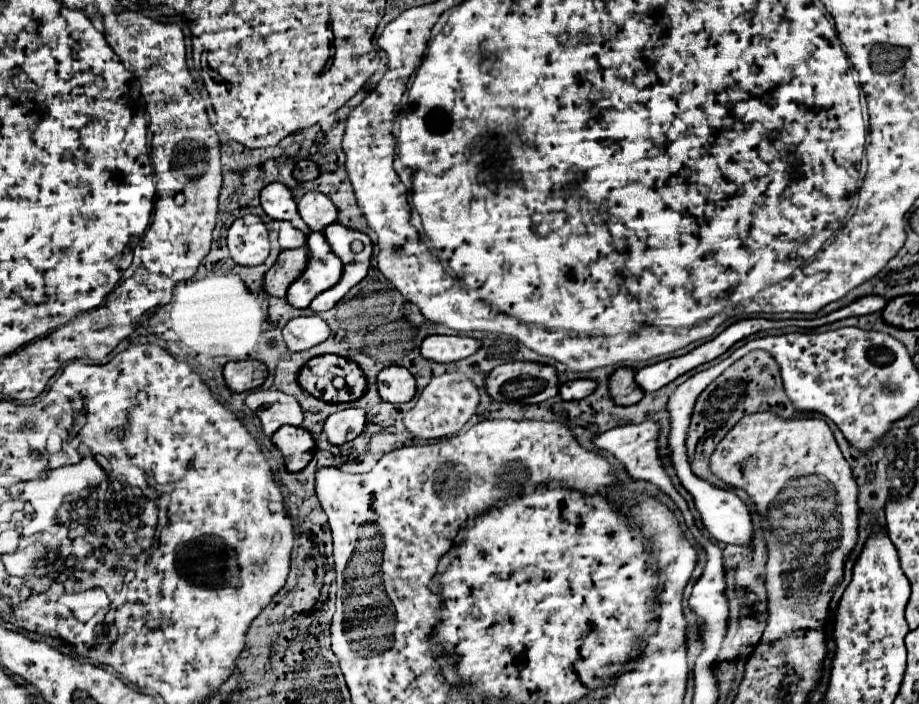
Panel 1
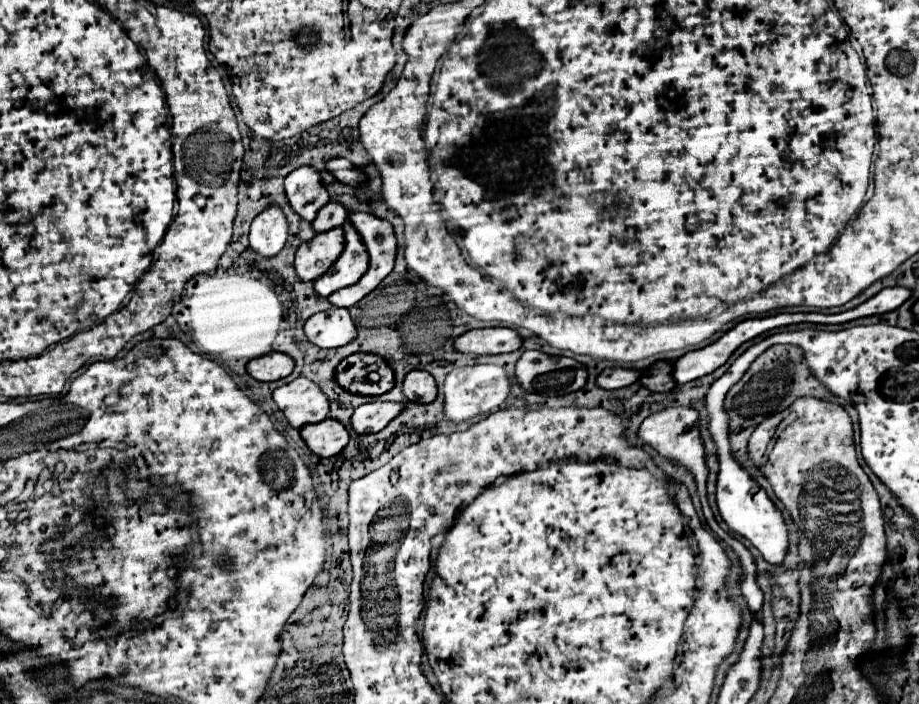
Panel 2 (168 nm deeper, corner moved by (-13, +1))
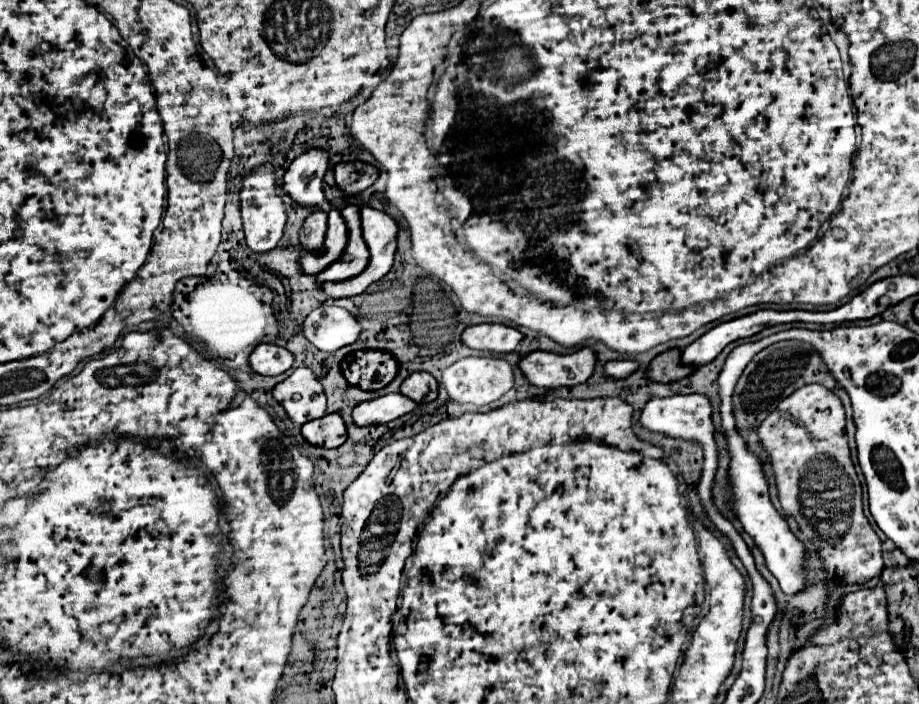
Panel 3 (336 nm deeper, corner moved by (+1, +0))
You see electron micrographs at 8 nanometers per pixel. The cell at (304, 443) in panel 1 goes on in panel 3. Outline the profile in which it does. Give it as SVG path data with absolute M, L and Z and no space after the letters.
M326 414L302 426L302 436L318 448L338 448L346 440L346 426L340 414Z

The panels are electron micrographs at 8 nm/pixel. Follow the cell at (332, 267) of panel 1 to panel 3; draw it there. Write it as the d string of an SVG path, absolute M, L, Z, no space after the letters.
M352 204L344 206L342 218L348 226L348 244L336 262L332 262L326 270L316 274L318 286L322 286L324 282L340 282L352 278L354 274L360 274L368 264L368 248L360 234L360 208Z

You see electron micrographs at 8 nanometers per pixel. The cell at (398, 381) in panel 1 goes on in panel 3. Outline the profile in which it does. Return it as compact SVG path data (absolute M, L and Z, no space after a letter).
M414 372L402 382L400 394L404 394L406 398L412 398L418 404L426 404L436 398L438 382L426 372Z

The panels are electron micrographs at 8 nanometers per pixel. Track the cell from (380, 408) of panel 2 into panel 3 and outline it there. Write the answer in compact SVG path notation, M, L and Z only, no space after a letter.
M386 394L376 400L360 402L352 410L352 418L356 426L372 426L372 424L386 424L392 422L410 410L414 410L418 404L410 398L404 398L402 394Z

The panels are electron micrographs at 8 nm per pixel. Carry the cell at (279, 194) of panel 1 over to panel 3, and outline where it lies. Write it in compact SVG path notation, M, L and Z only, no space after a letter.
M308 150L296 158L284 172L282 190L300 206L320 208L324 212L332 210L332 204L322 192L322 178L328 168L328 158L320 150Z

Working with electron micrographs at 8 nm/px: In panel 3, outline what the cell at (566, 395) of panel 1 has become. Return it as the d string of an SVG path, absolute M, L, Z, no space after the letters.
M614 360L614 362L604 364L604 376L620 380L620 378L628 378L636 368L638 364L632 360Z

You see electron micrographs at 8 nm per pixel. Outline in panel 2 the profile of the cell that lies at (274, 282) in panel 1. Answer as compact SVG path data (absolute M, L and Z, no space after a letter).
M342 227L320 233L310 241L304 241L296 253L296 273L302 281L316 281L342 253Z

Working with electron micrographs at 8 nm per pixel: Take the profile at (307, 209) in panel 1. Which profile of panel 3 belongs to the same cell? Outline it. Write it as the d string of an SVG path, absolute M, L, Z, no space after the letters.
M314 210L300 228L300 244L306 250L318 250L324 242L326 234L326 214L322 210Z

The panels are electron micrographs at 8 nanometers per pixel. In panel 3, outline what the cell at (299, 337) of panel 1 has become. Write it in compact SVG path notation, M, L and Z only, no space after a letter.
M322 306L312 310L302 326L302 332L310 344L318 350L338 350L352 344L360 334L356 318L338 306Z

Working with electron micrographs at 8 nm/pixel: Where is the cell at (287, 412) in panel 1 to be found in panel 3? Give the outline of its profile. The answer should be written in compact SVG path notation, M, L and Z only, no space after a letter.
M306 366L296 368L284 382L278 382L272 390L272 396L284 406L288 418L294 424L302 426L326 414L324 390L314 372Z

